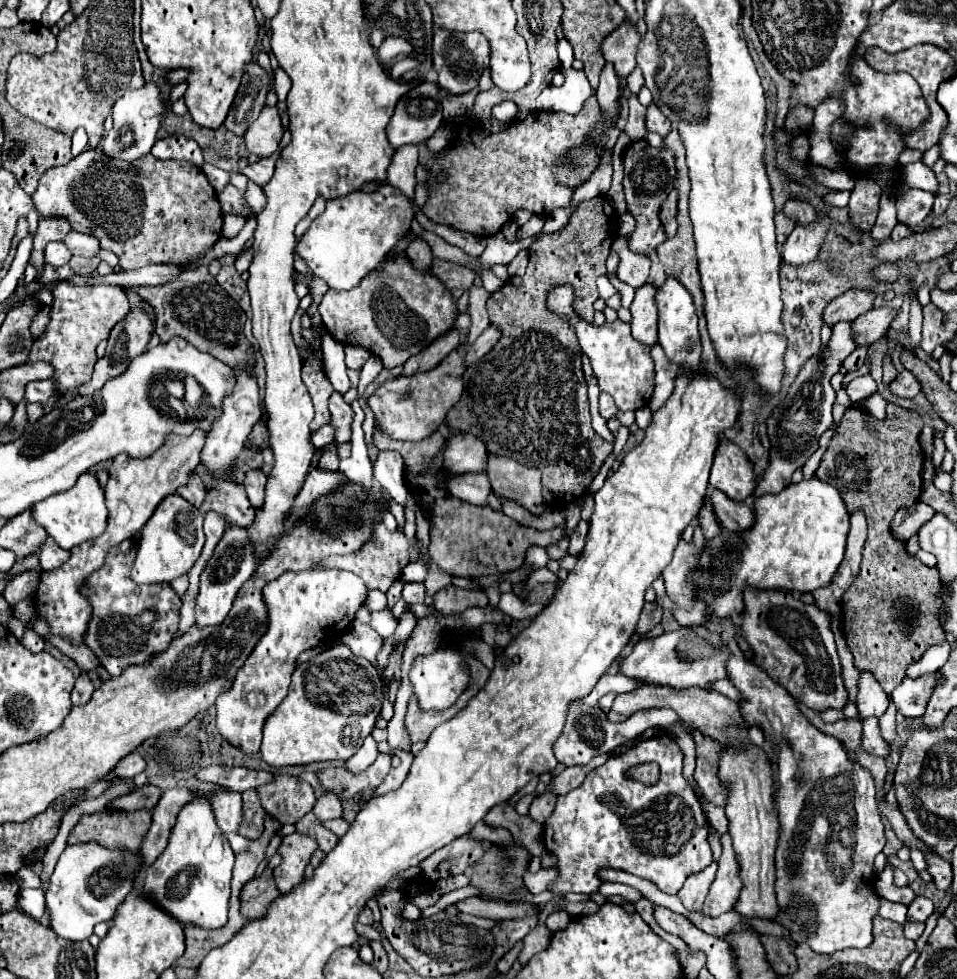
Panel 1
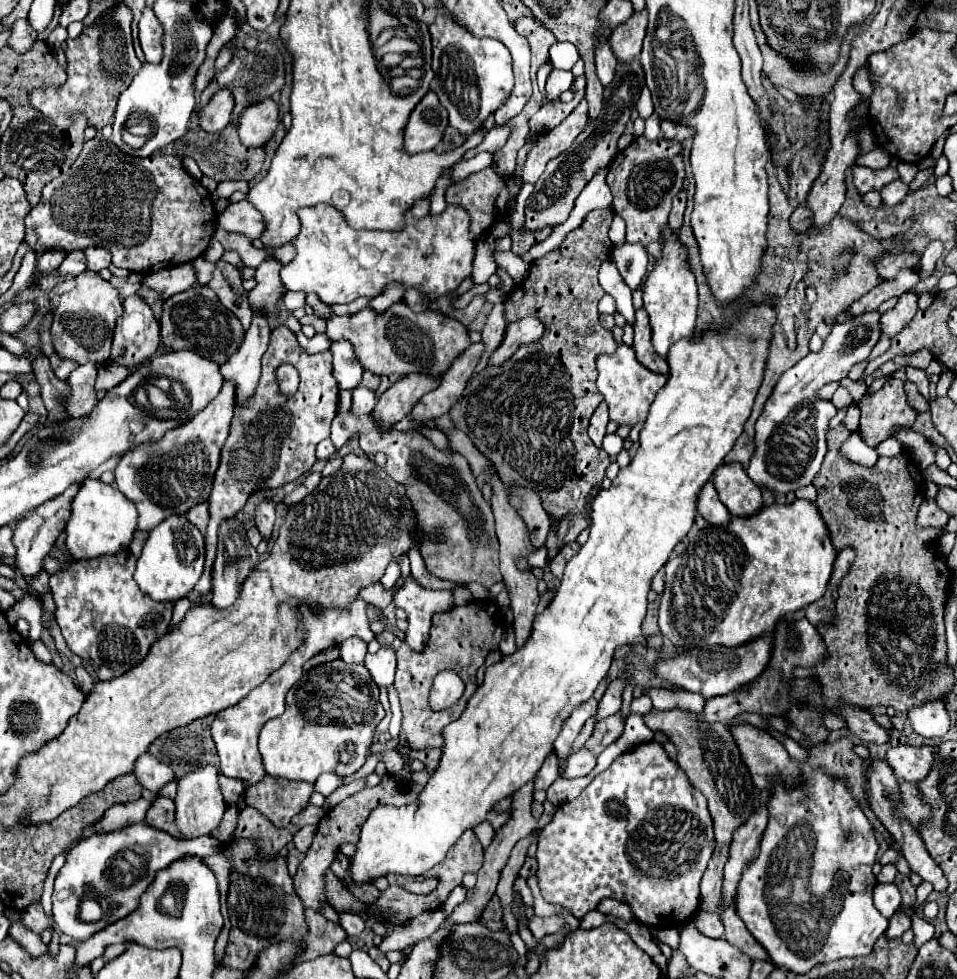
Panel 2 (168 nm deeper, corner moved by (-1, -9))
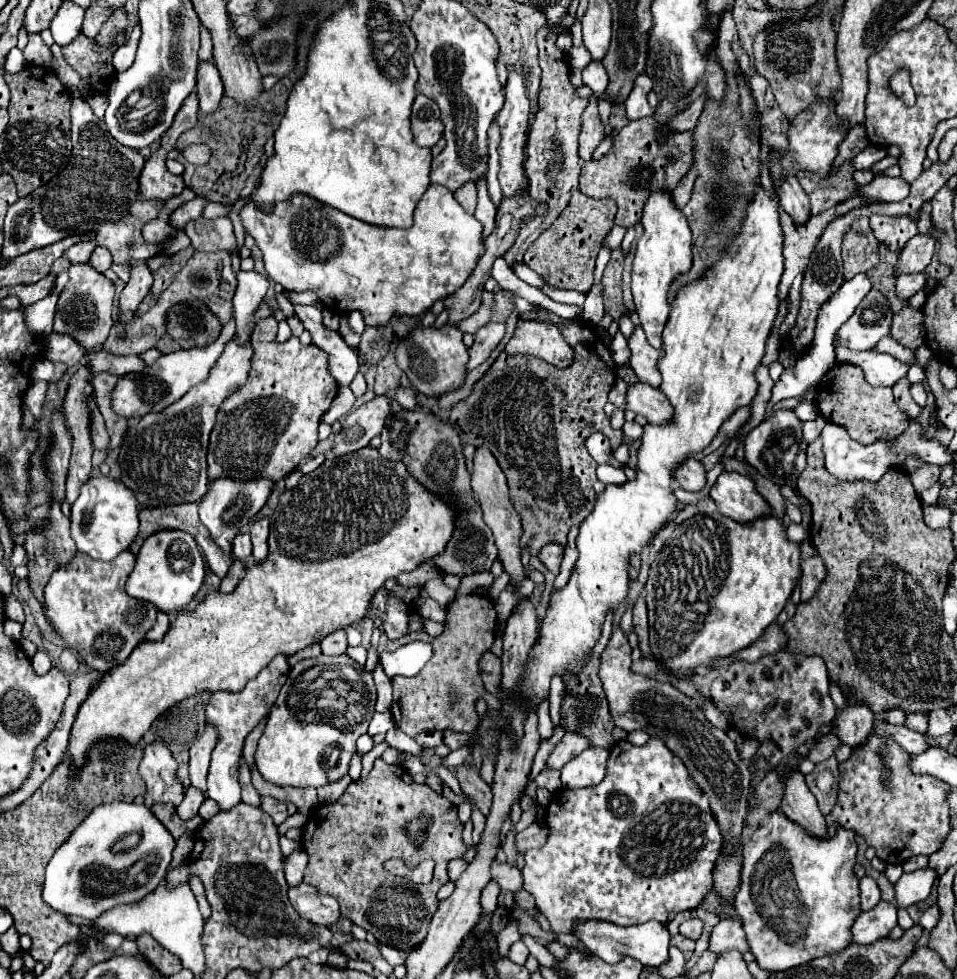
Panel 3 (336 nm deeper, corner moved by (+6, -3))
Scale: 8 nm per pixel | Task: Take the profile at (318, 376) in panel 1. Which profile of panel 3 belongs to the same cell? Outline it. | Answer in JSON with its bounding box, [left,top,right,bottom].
[208,316,336,482]

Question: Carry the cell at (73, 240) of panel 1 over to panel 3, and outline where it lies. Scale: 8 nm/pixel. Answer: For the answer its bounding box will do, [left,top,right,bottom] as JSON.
[88,246,112,272]

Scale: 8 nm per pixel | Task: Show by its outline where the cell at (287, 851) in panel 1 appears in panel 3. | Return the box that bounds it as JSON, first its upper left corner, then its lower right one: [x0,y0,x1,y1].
[302,760,468,950]

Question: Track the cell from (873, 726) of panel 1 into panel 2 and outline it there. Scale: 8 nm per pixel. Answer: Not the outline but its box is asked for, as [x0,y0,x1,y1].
[889,744,939,782]

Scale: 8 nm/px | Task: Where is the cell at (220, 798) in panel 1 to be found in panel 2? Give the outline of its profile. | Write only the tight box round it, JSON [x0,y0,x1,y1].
[175,766,227,838]

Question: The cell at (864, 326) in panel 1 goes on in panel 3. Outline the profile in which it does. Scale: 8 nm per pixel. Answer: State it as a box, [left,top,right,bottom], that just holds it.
[896,274,926,300]

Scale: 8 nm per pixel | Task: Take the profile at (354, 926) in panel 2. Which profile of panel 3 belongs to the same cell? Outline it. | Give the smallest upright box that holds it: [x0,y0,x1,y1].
[288,882,340,926]

